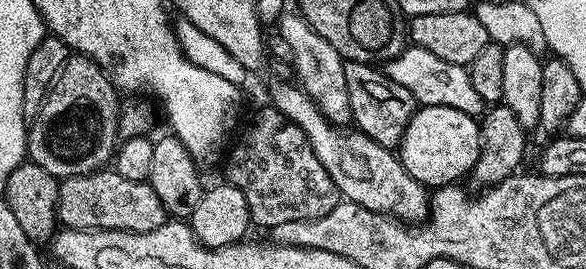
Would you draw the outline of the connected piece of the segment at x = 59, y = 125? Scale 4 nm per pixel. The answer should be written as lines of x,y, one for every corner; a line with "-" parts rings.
72,55
69,56
68,62
64,65
63,72
56,78
56,84
52,86
52,89
48,93
48,97
42,103
42,107
37,111
35,117
31,118
30,128
28,129
28,151
27,156
38,167
42,167
46,171
50,171
50,175
54,175
57,179
63,179
65,177
89,177
91,173
99,173
105,168
104,165
113,160
116,147
118,144
118,138
120,137
120,111
122,108
122,100
120,101
121,94
118,92
115,85
112,84
112,80
109,74
105,72
101,66
97,65
91,57
87,55

